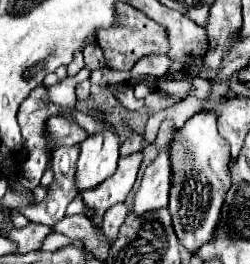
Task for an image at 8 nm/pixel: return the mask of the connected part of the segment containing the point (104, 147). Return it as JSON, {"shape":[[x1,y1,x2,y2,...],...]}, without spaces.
{"shape":[[105,128,103,132,89,136,81,144,81,154,75,166,75,186,79,194,99,186,117,170,119,160,119,136]]}

